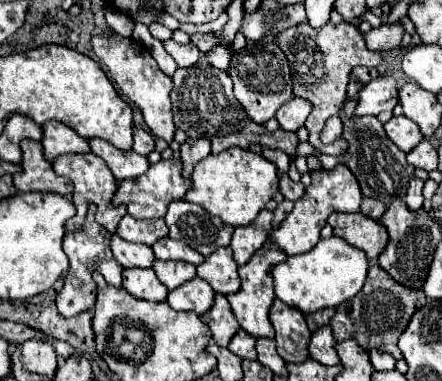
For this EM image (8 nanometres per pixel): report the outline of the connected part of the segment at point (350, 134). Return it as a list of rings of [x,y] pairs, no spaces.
[[[347,98],[339,112],[339,118],[343,122],[341,136],[347,140],[349,148],[339,156],[327,156],[327,154],[315,154],[315,156],[319,158],[325,170],[333,170],[337,164],[345,164],[357,178],[361,192],[367,198],[375,198],[385,204],[389,204],[395,198],[403,198],[409,186],[409,180],[413,178],[415,168],[405,160],[405,152],[389,140],[377,116],[355,116],[355,106],[357,106],[357,100]]]

